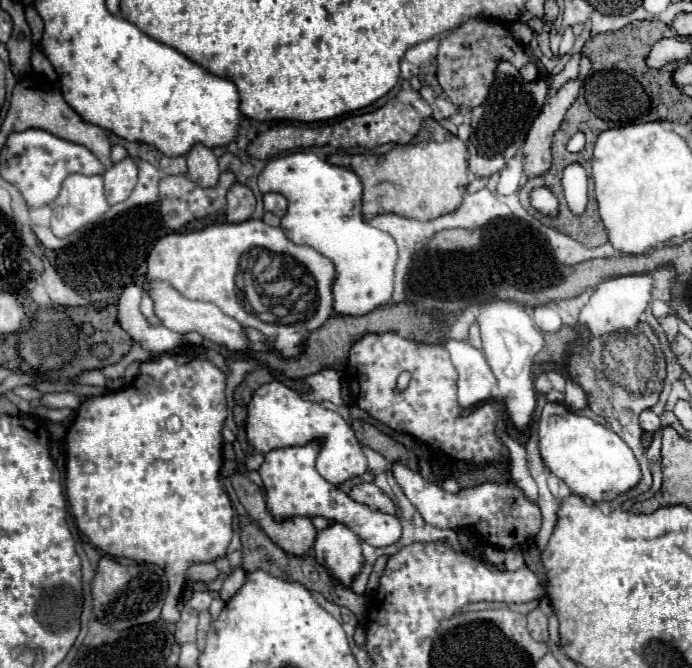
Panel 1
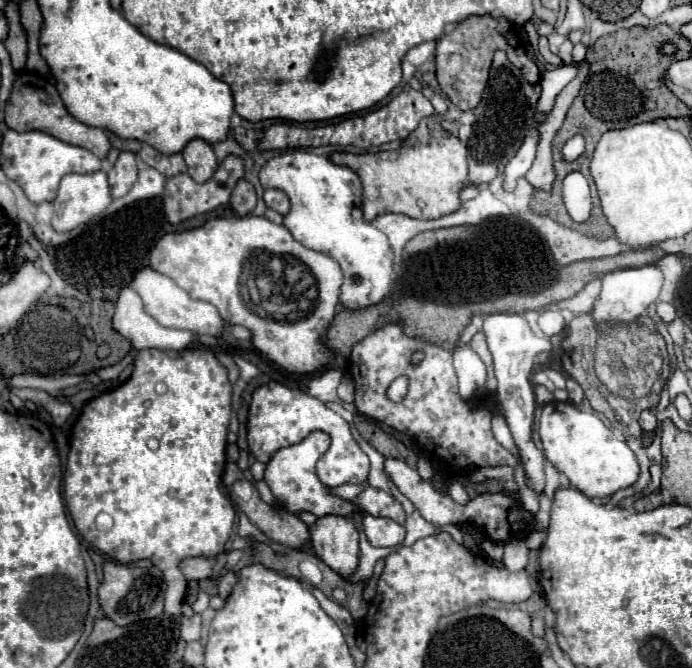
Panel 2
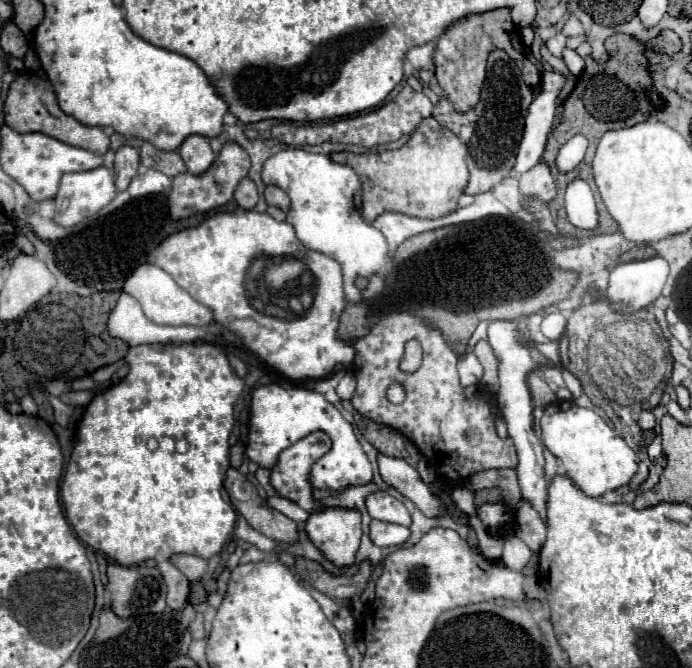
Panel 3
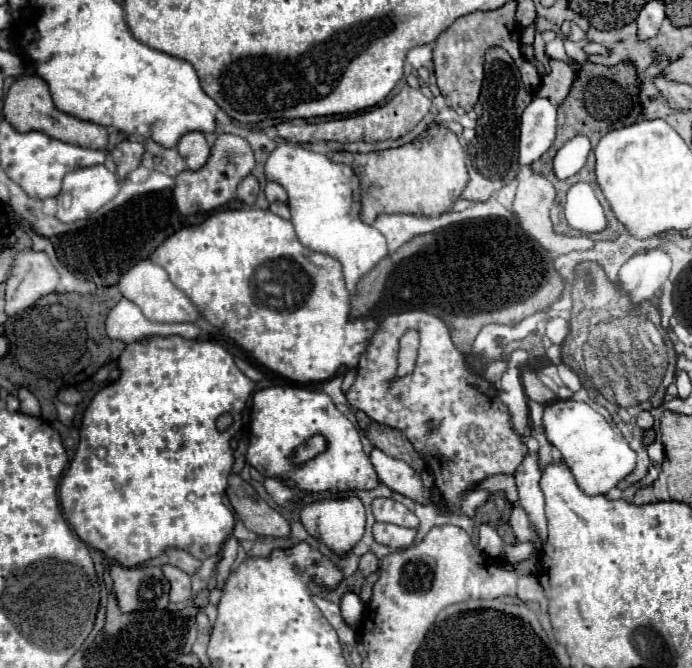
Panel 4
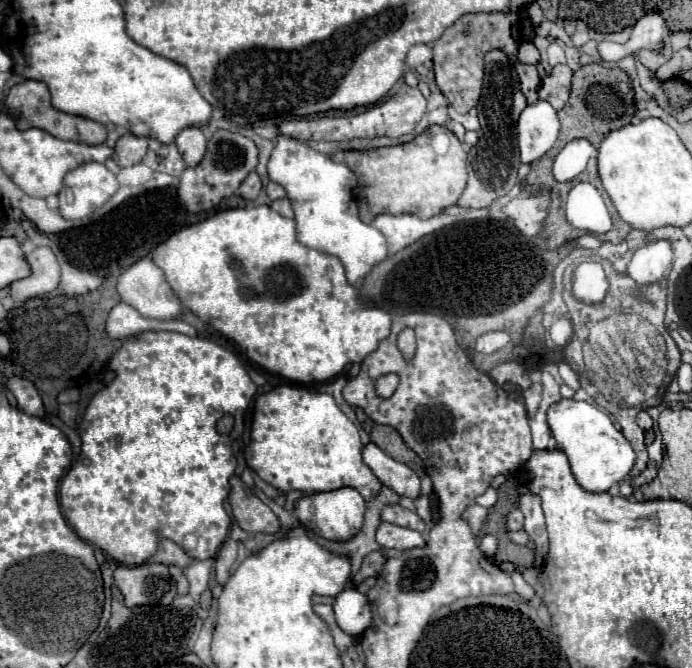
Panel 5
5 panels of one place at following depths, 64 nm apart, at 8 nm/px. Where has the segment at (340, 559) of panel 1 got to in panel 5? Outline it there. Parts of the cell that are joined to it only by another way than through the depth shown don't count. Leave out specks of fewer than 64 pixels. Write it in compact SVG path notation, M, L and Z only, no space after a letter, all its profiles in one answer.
M340 488L332 492L320 492L308 498L302 498L296 502L296 516L302 522L304 528L312 530L314 534L326 538L326 540L336 540L336 542L346 542L354 538L364 524L364 498L360 496L358 490L354 488Z

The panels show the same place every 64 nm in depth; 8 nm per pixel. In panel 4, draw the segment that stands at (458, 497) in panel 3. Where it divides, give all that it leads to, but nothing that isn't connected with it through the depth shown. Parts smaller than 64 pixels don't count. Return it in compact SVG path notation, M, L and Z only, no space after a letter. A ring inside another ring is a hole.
M480 488L468 490L468 492L462 496L462 504L460 504L460 508L462 508L466 514L470 514L470 518L474 518L474 510L476 510L476 506L480 506L482 502L486 502L488 496L490 496L490 492L480 490ZM480 524L478 526L478 534L480 534L480 542L478 548L488 556L488 558L500 558L502 554L502 538L496 534L496 530L490 524Z

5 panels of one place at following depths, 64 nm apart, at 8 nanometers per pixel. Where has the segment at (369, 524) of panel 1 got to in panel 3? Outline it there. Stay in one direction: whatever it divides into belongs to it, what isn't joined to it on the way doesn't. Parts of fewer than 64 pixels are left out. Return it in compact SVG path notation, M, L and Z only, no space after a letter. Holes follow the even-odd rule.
M312 432L312 434L308 434L306 438L302 438L302 440L298 440L296 444L292 444L290 448L282 450L280 456L278 456L278 460L276 460L276 464L274 464L274 468L270 470L270 484L272 484L272 488L278 492L278 496L282 496L282 498L286 498L286 500L290 500L290 502L302 506L302 508L308 510L308 512L324 510L326 506L320 504L320 502L312 496L314 486L310 484L310 470L312 470L312 464L314 464L320 456L324 456L328 450L330 450L330 438L328 438L324 432ZM382 520L370 522L370 540L376 546L402 546L410 536L410 530L400 524L390 524Z

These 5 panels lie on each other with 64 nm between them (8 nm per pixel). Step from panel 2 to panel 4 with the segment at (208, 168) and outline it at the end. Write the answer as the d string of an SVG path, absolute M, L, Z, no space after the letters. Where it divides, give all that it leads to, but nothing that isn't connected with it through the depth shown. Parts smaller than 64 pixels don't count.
M188 132L178 142L178 152L190 170L200 170L210 158L210 146L202 132Z

